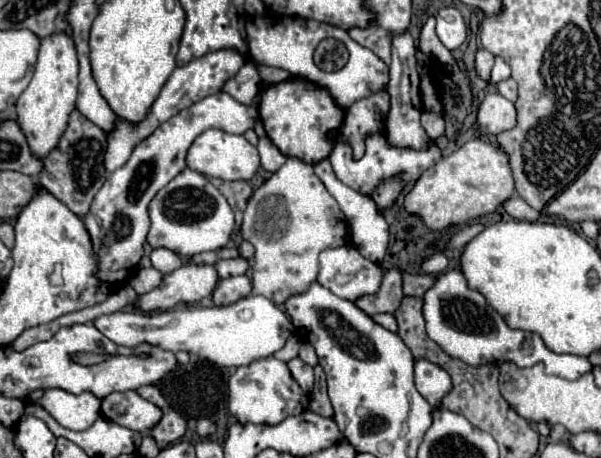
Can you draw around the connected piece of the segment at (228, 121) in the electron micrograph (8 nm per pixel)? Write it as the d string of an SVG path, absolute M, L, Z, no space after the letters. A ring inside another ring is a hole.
M224 91L208 95L202 101L190 105L188 109L182 109L178 115L170 117L166 123L162 123L150 137L146 137L132 151L128 163L116 169L106 179L106 183L94 197L90 213L84 219L84 225L94 243L94 251L100 259L98 277L102 281L112 281L112 283L126 281L138 269L140 257L144 253L142 247L146 243L150 227L148 203L170 179L174 179L174 175L178 175L186 167L184 159L192 141L206 129L222 129L226 133L242 135L246 129L256 125L258 105L260 105L260 95L254 97L252 105L242 105Z

